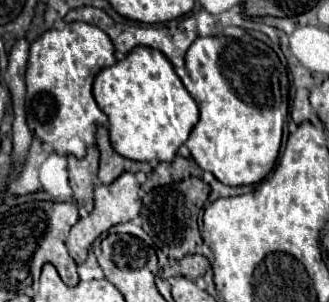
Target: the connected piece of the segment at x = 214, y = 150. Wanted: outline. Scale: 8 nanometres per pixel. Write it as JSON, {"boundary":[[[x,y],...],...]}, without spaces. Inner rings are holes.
{"boundary":[[[199,37],[185,55],[185,69],[193,81],[193,87],[185,89],[199,105],[199,121],[185,145],[195,163],[225,185],[259,183],[275,167],[287,117],[279,91],[279,65],[277,53],[253,37]]]}

